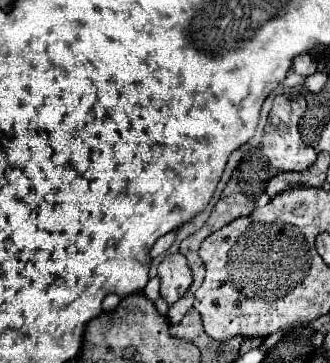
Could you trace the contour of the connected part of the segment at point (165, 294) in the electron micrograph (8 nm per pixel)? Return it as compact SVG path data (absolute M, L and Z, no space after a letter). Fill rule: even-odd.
M168 254L164 262L158 266L158 278L160 296L166 300L168 306L180 300L192 284L192 272L182 254Z

